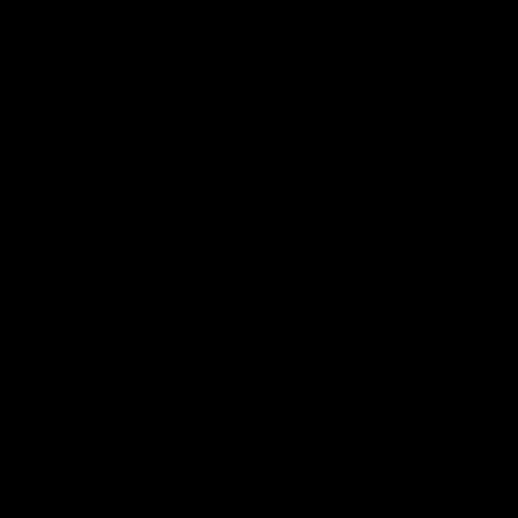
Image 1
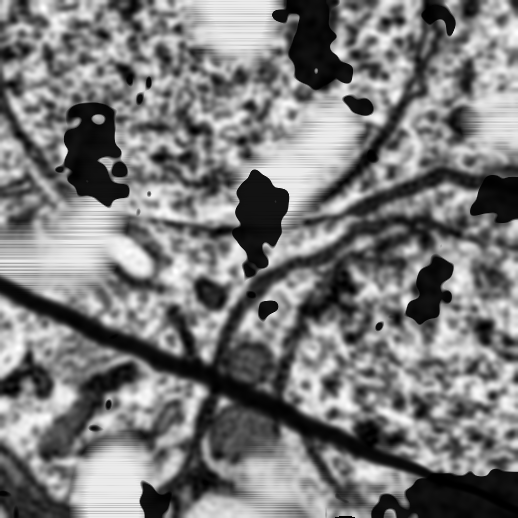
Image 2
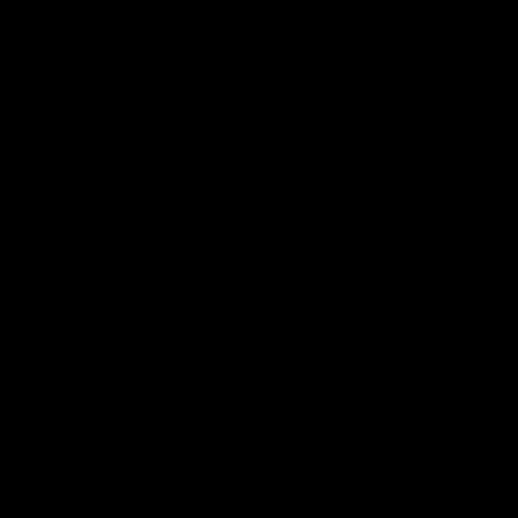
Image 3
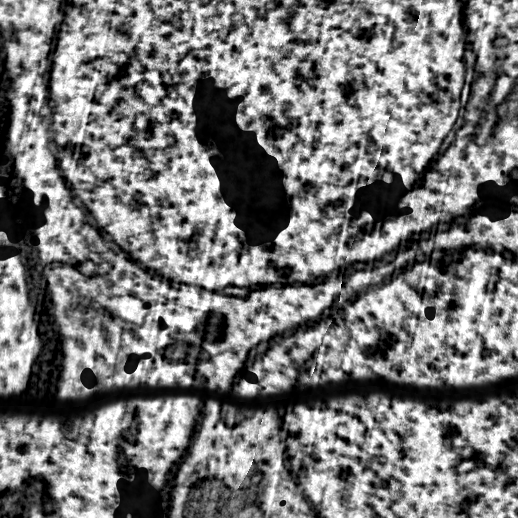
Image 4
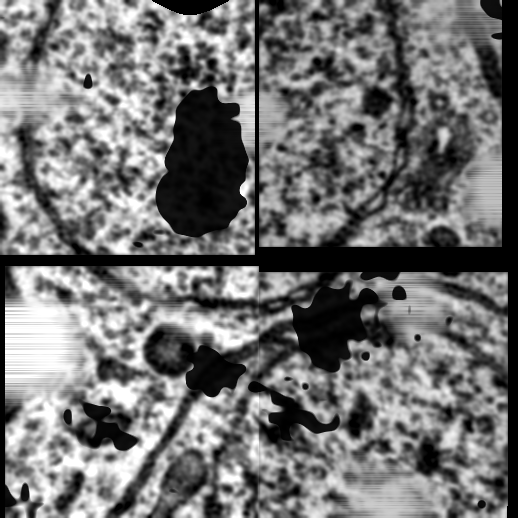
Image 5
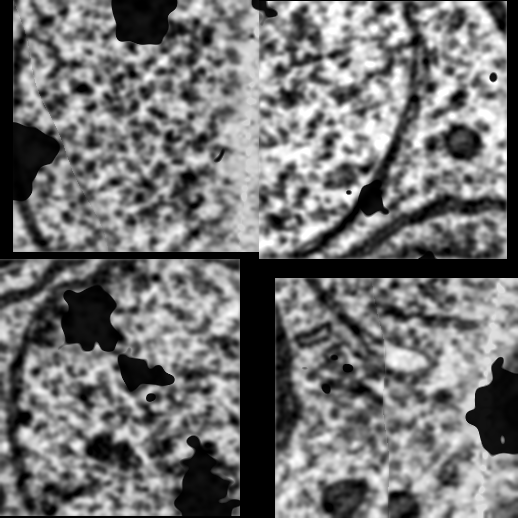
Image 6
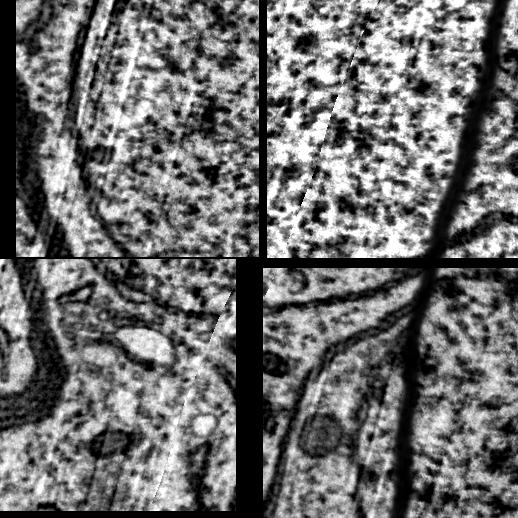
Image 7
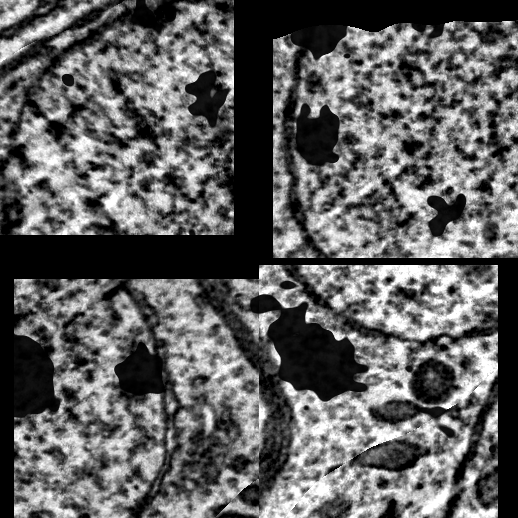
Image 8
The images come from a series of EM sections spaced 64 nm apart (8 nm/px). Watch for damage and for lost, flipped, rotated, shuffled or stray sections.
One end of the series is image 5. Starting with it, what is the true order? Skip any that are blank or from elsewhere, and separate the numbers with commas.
5, 8, 4, 7, 2, 6

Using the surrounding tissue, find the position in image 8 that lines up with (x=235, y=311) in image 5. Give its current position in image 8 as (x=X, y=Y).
(x=491, y=332)

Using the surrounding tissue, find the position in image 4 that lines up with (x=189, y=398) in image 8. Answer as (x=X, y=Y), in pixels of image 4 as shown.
(x=486, y=54)

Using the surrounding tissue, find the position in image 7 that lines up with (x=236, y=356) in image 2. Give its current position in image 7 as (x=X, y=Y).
(x=312, y=422)

